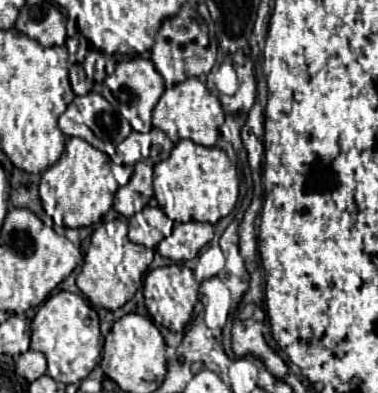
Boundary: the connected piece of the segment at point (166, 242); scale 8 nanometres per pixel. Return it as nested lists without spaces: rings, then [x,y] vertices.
[[[209,222],[175,224],[171,236],[159,242],[157,252],[175,262],[185,262],[195,258],[199,250],[213,240],[214,234],[214,225]]]

